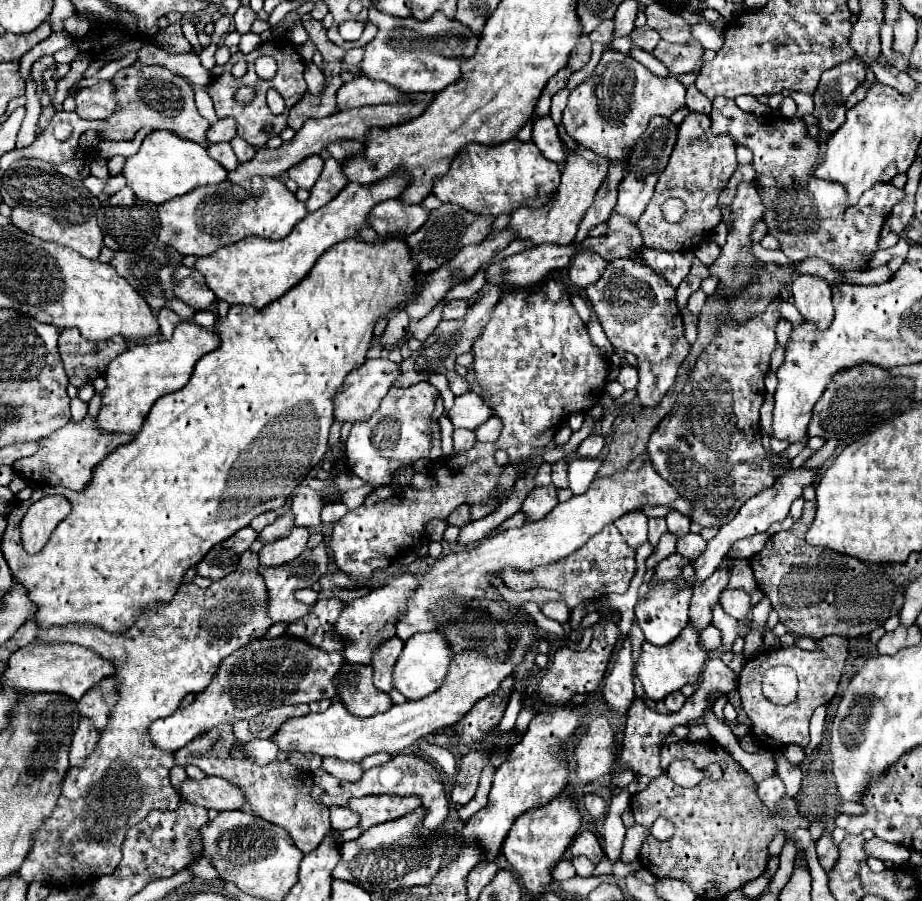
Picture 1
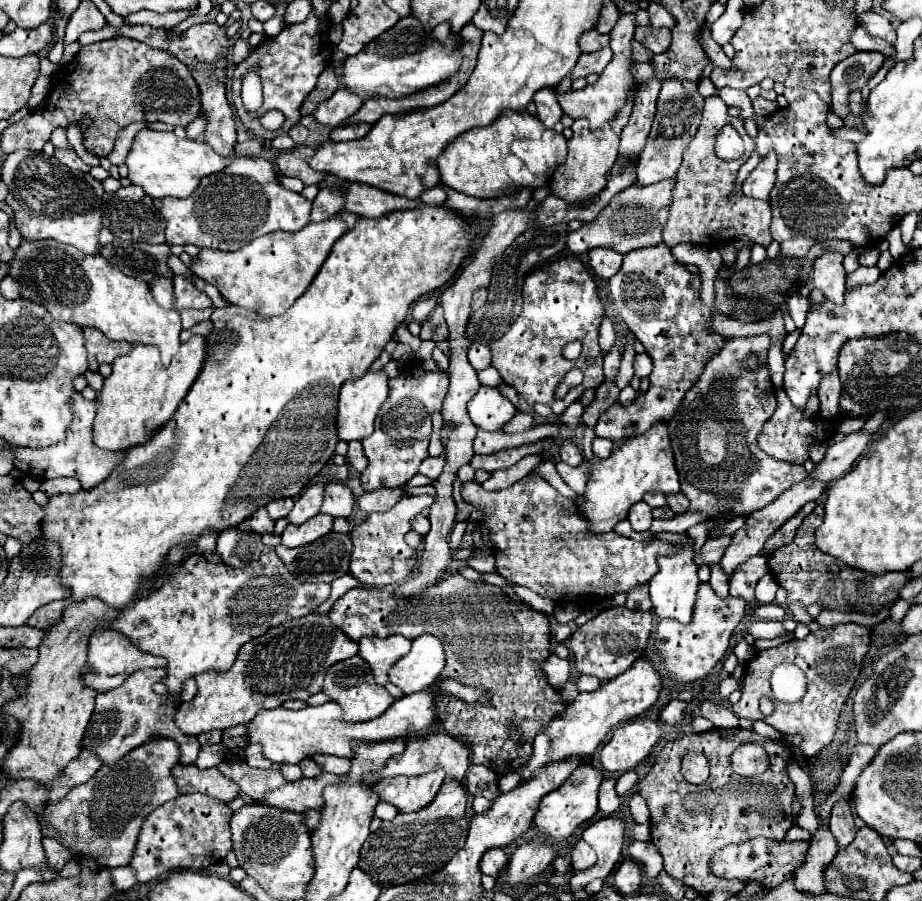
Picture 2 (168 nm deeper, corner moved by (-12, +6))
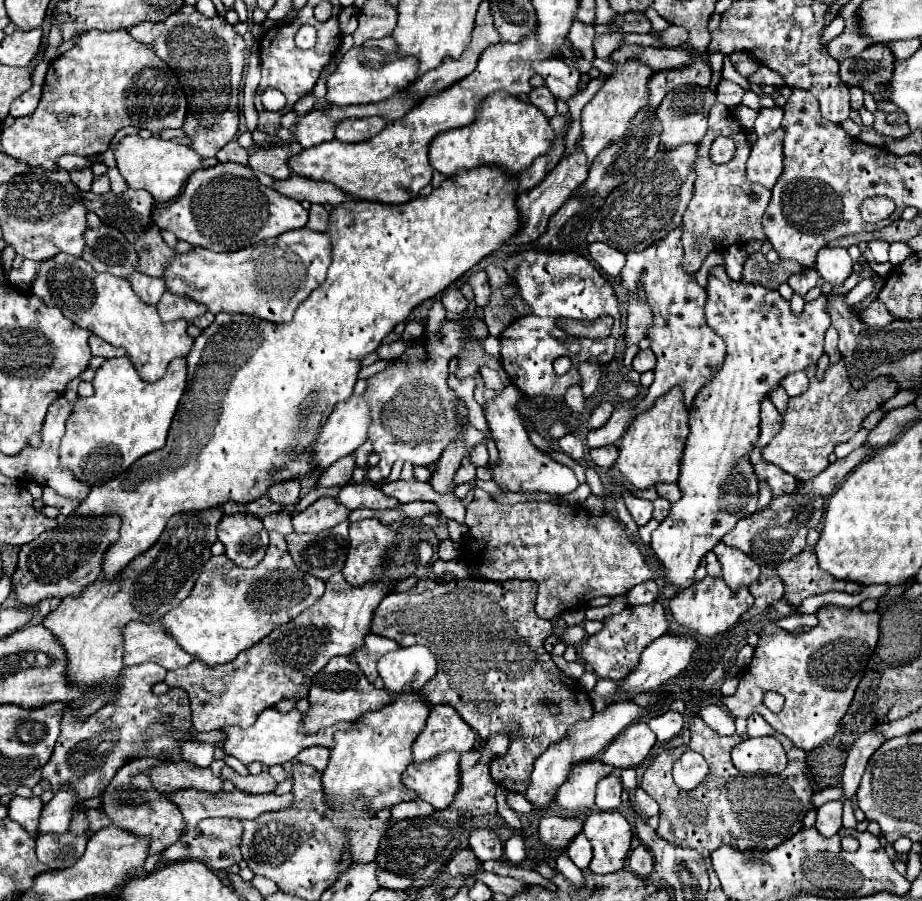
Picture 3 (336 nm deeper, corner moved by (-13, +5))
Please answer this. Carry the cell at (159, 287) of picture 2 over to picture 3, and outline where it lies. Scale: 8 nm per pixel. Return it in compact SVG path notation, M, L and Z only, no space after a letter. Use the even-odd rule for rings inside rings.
M136 272L136 276L128 276L126 280L130 282L132 290L138 294L138 298L144 304L158 304L158 300L162 298L162 294L166 290L162 278L150 278L140 272Z

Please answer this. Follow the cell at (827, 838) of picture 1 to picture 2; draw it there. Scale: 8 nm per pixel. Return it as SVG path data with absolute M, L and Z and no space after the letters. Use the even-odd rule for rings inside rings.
M841 801L833 807L831 819L829 819L829 829L837 841L837 847L845 847L853 841L857 829L853 825L853 813L851 813L849 801Z

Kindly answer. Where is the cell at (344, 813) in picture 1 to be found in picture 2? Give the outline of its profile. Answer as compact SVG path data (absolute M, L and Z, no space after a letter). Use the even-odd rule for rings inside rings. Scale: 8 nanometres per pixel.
M379 801L377 803L377 807L375 807L375 817L377 819L381 819L381 821L389 821L391 817L395 817L399 811L397 809L393 809L389 803L385 803L385 801Z

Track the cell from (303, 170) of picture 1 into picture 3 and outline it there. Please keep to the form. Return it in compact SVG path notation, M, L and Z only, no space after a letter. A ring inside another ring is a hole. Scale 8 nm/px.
M296 141L290 144L276 144L272 148L258 148L250 156L250 168L260 170L276 180L286 180L292 174L288 168L288 158L292 154L299 154L302 150L302 146Z

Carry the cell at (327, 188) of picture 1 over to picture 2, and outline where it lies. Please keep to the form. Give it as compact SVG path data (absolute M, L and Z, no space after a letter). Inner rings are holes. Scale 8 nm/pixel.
M325 187L313 199L311 221L323 221L343 209L343 193L337 187Z

